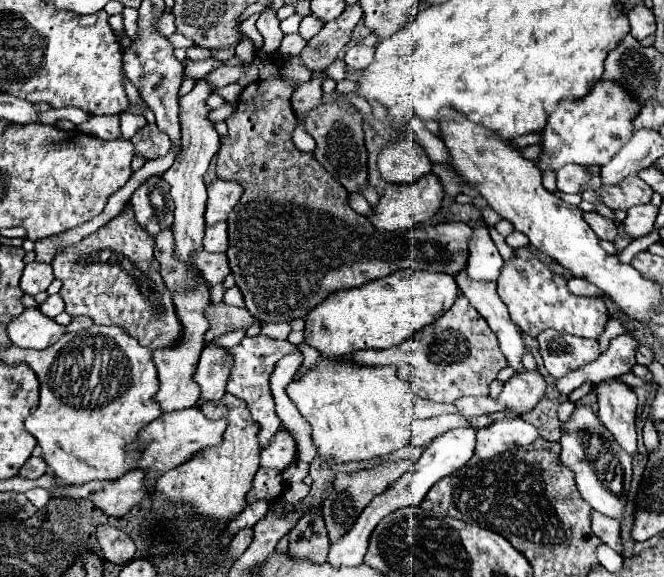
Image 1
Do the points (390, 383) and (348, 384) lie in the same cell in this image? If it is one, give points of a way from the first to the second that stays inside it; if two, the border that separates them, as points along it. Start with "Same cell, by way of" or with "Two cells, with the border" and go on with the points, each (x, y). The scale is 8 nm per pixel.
Same cell, by way of (388, 390)

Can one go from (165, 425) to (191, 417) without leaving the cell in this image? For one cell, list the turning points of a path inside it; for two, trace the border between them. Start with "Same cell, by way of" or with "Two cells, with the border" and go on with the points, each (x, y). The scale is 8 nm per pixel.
Same cell, by way of (178, 427)

